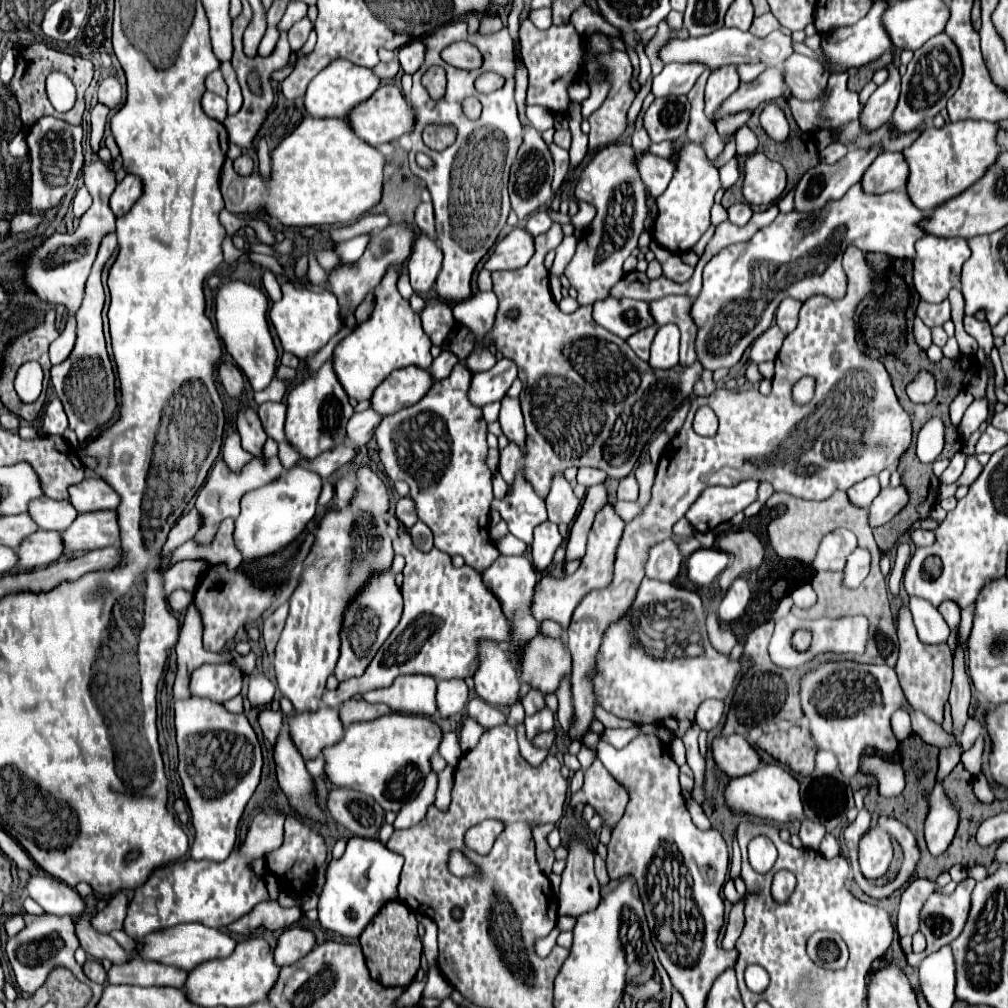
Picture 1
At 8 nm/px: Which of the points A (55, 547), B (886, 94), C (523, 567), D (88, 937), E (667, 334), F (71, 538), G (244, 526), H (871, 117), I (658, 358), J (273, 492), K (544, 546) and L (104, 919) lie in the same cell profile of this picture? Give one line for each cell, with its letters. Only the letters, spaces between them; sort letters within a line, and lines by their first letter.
A
B H
C
D
E I
F
G J
K
L

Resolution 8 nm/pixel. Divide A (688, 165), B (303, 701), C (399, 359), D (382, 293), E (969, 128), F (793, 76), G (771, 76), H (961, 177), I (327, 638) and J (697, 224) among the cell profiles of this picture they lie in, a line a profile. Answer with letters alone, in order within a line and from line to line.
A J
B I
C D
E H
F
G

